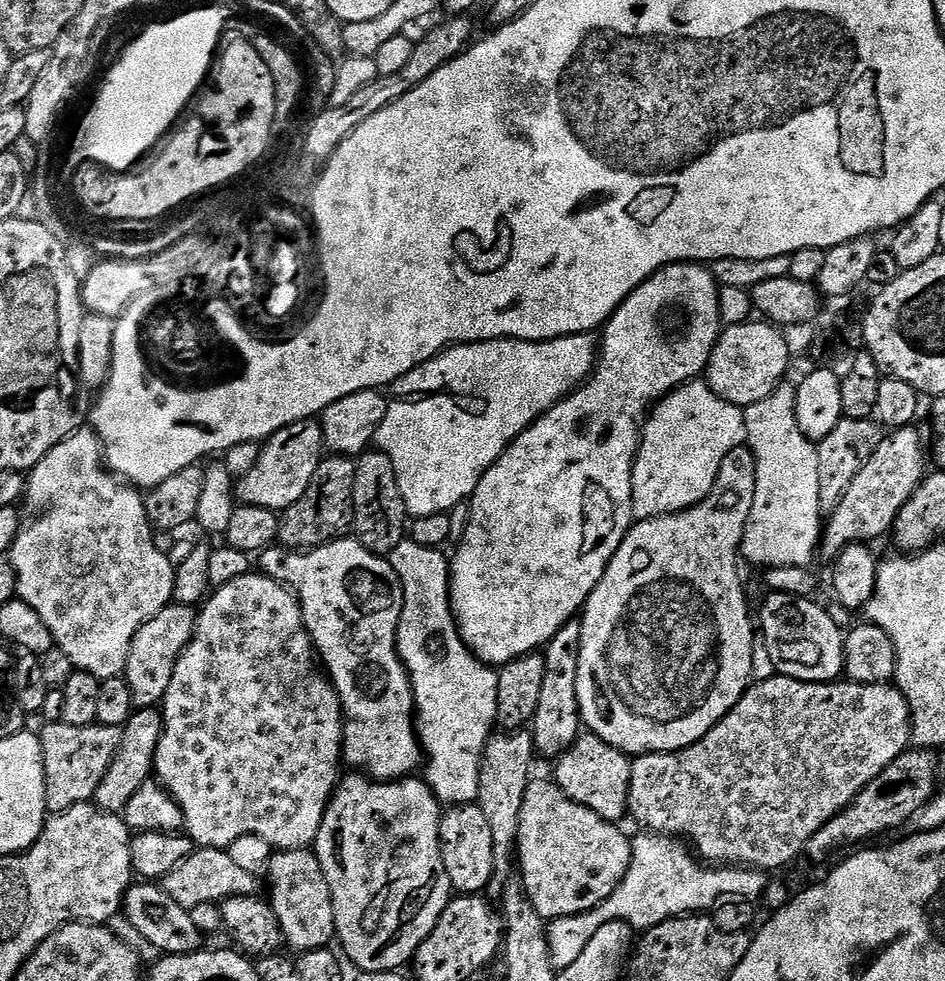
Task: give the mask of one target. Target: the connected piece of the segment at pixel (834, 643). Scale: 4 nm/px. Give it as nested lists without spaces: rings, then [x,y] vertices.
[[[777,590],[773,596],[764,600],[764,605],[758,612],[758,628],[764,631],[764,648],[772,659],[772,664],[777,673],[789,676],[802,682],[814,682],[815,684],[831,684],[839,681],[844,676],[844,638],[845,633],[840,632],[836,620],[824,608],[815,604],[815,599],[802,596],[789,596],[783,590]]]

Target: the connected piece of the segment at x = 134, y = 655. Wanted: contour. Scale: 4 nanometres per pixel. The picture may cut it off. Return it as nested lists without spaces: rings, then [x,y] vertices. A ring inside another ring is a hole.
[[[173,602],[154,614],[154,618],[150,618],[150,622],[146,622],[146,626],[134,634],[123,674],[130,686],[133,709],[152,708],[155,704],[157,707],[163,701],[170,678],[174,678],[174,666],[180,653],[186,650],[192,635],[196,633],[197,615],[195,607]]]

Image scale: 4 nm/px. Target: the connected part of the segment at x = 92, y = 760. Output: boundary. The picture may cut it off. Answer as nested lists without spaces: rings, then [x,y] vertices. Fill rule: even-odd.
[[[55,723],[38,732],[44,755],[44,807],[49,813],[64,814],[95,797],[98,782],[116,753],[120,729],[97,723],[90,726]]]

